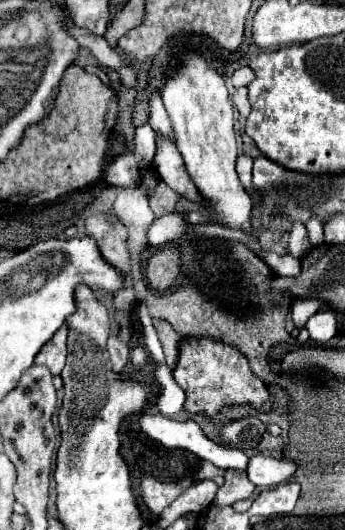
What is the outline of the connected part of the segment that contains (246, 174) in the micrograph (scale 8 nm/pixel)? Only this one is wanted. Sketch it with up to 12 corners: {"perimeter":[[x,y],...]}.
{"perimeter":[[247,155],[237,159],[237,175],[251,191],[253,159]]}

